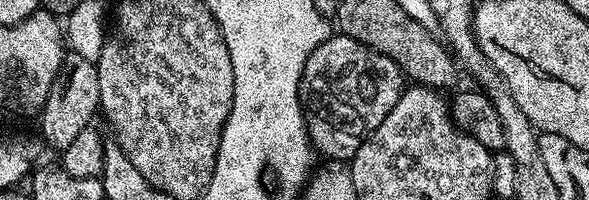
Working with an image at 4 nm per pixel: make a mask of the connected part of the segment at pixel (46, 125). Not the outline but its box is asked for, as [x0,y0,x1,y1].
[38,51,100,150]

